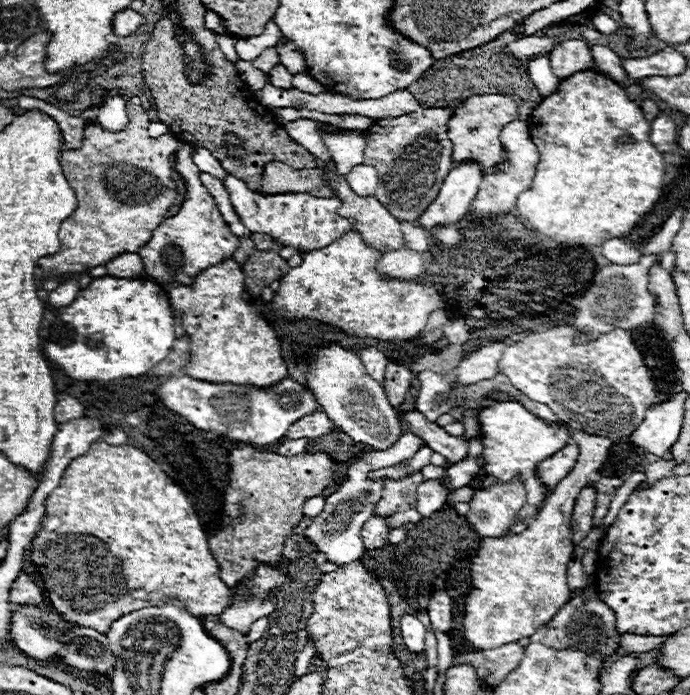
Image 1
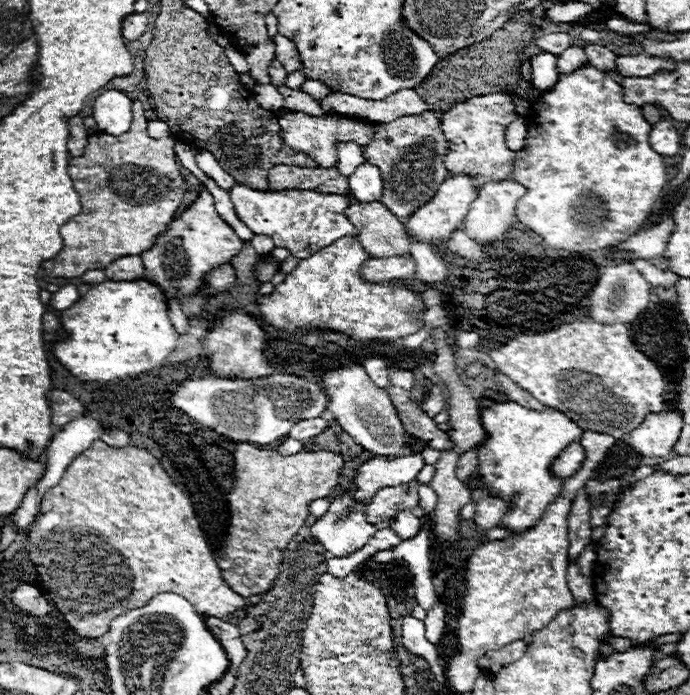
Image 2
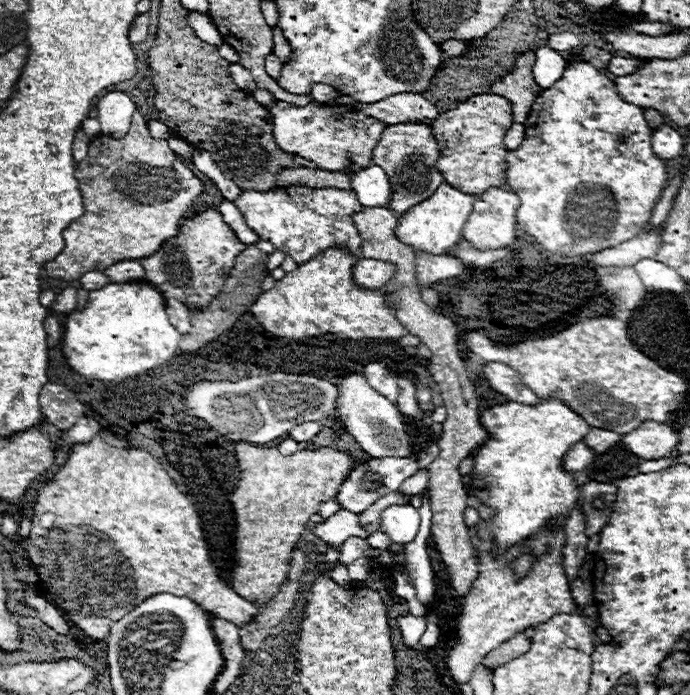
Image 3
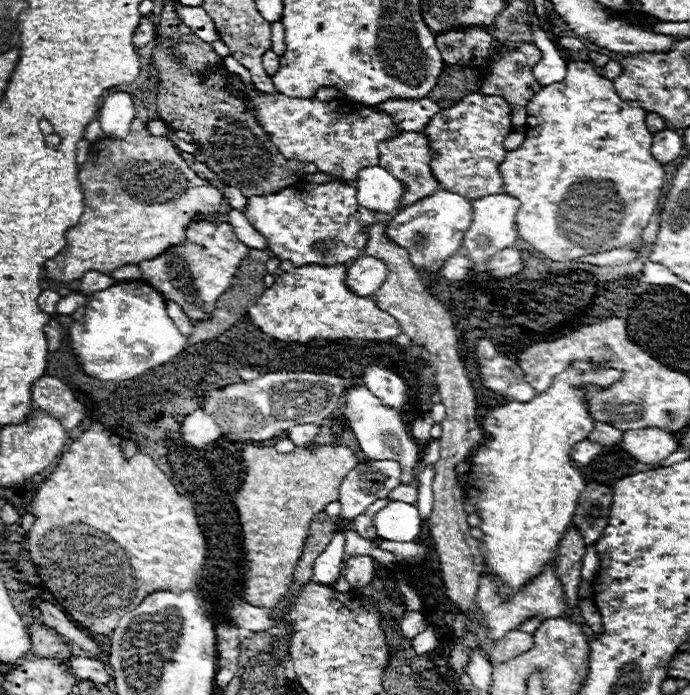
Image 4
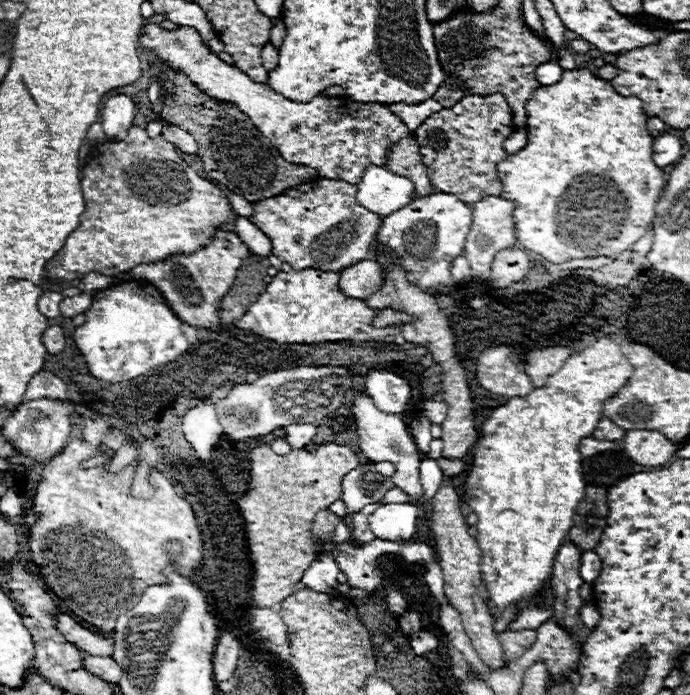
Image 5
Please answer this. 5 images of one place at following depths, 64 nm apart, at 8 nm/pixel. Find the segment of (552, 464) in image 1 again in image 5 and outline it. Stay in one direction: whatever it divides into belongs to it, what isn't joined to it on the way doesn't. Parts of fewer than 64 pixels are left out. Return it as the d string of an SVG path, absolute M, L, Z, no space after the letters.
M584 438L580 444L578 444L578 452L582 456L582 460L594 456L594 454L600 454L600 452L606 452L606 450L616 450L618 444L616 442L600 442L600 440L594 440L594 438Z

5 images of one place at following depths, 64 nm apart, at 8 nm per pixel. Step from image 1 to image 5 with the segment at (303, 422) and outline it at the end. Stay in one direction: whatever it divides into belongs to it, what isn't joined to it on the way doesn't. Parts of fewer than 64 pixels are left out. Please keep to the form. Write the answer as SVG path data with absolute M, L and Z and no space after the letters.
M292 424L286 428L286 434L284 434L284 440L290 442L292 450L298 450L298 448L304 448L306 444L310 444L316 436L316 426L314 424Z

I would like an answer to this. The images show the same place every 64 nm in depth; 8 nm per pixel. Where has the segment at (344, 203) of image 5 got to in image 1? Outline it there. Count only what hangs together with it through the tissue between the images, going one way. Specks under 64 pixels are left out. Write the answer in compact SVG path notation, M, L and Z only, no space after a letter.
M228 174L224 178L224 186L230 194L232 206L242 214L242 224L250 232L262 232L272 236L274 240L280 240L284 246L298 246L302 252L328 246L330 242L338 240L342 234L352 230L350 222L346 218L338 216L338 198L316 198L310 194L278 194L278 196L264 196L258 192L250 192L248 186Z

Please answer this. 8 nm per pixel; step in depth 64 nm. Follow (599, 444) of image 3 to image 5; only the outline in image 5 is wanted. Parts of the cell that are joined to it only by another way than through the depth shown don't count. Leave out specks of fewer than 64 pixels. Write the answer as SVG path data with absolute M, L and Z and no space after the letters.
M600 418L596 430L594 430L594 440L606 440L606 442L616 442L616 440L622 440L624 438L624 432L622 428L618 428L614 422L606 420L606 418Z

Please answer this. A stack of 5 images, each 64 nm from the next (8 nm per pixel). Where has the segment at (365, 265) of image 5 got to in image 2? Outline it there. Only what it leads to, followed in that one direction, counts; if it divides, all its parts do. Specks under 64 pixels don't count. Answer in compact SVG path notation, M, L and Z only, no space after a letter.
M390 256L390 258L374 258L366 262L362 268L362 276L368 282L390 282L390 280L406 280L416 272L414 258L408 256Z

